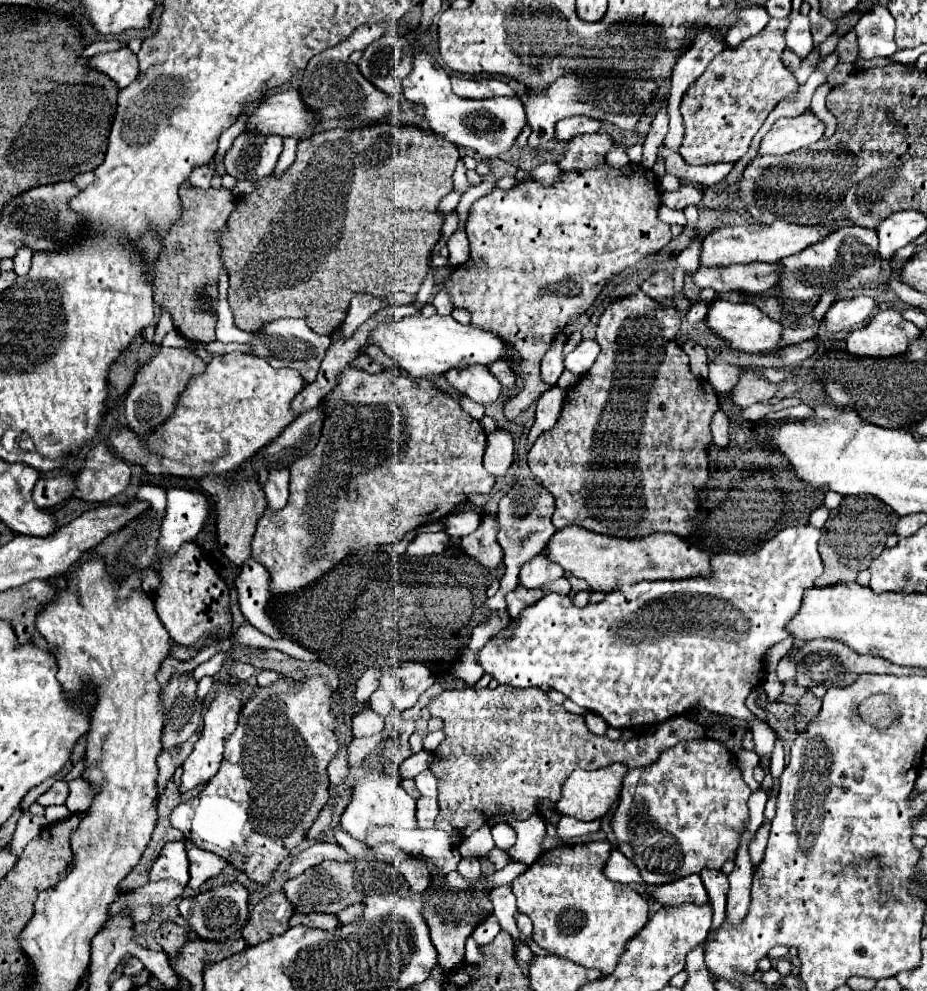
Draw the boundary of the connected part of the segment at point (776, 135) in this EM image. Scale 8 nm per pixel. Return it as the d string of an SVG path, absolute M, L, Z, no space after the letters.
M812 112L796 118L778 118L762 138L760 154L790 154L818 142L826 126Z

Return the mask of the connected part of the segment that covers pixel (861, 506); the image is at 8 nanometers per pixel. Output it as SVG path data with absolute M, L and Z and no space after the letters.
M872 496L842 498L840 506L830 512L830 518L826 520L822 536L818 540L818 552L824 562L824 574L820 576L820 580L816 580L816 586L824 588L840 582L856 582L858 572L868 568L872 560L876 560L886 548L886 538L894 532L896 520L896 512L888 512L888 508L884 508L884 504L880 504L880 500Z

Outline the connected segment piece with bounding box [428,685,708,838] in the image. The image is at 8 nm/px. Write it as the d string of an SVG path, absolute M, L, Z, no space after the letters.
M499 685L494 690L450 690L442 692L430 702L430 714L444 718L446 740L436 748L430 772L438 780L438 804L440 814L436 828L450 832L454 838L464 834L462 828L480 828L494 815L514 814L518 820L526 820L538 812L542 800L560 800L560 790L570 772L576 768L598 770L614 762L622 762L630 768L644 768L654 764L666 748L682 740L704 740L708 738L704 728L686 716L676 716L658 726L656 734L646 734L630 742L610 740L608 736L594 736L584 722L584 716L566 712L560 704L550 702L548 694L539 687L515 688Z

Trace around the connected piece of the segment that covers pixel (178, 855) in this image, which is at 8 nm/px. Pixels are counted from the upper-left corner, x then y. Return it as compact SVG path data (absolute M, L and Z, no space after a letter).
M186 840L168 842L160 852L156 864L150 872L150 882L158 882L162 878L172 878L182 886L188 884L188 854L186 854Z

